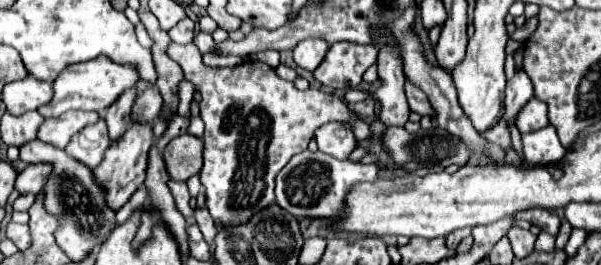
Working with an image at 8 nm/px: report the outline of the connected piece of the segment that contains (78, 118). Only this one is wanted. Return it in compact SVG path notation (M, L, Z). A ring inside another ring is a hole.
M67 111L65 115L57 117L57 119L45 119L45 123L39 127L39 139L45 143L53 143L55 147L65 149L67 143L71 141L71 137L75 133L79 133L83 127L97 123L101 117L99 113L91 111Z

